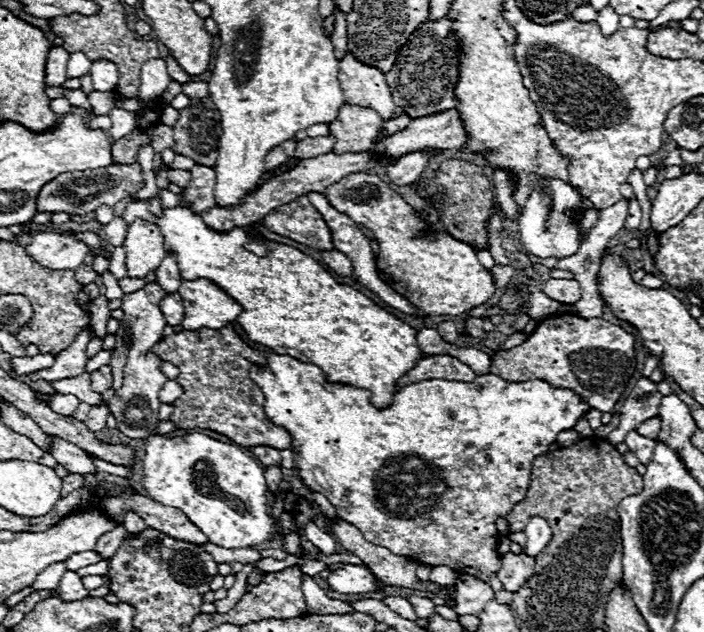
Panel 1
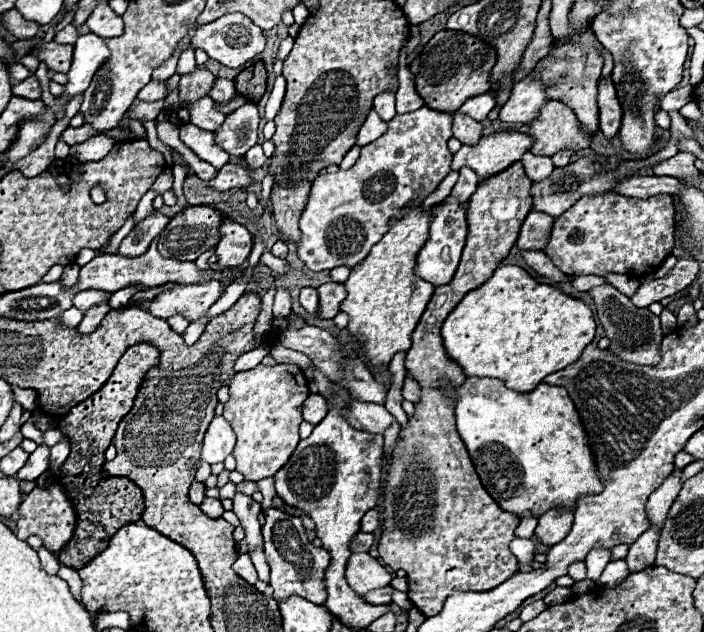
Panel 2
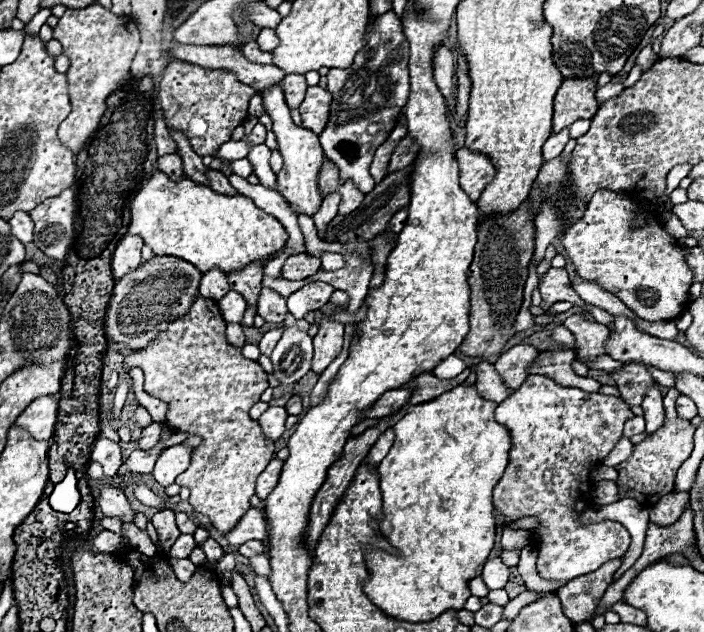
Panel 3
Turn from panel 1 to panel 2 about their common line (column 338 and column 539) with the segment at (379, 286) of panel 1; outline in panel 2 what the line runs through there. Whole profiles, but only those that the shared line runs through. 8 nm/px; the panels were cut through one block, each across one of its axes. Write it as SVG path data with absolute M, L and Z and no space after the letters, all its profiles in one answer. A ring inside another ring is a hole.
M532 210L522 224L522 230L516 242L518 248L520 250L544 250L552 232L552 224L554 224L552 216Z

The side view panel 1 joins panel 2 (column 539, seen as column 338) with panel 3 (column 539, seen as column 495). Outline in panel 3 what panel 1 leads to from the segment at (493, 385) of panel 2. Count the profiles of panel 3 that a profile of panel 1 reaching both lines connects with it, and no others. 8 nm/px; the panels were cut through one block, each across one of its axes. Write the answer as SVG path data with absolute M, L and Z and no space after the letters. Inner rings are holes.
M530 374L524 384L496 408L496 420L506 426L512 434L510 462L504 470L504 476L494 486L492 504L494 508L508 520L514 522L518 518L532 516L540 522L536 530L532 530L532 542L536 542L538 552L538 574L544 580L570 582L582 574L590 574L598 570L612 558L622 556L630 546L628 530L612 520L602 520L596 524L584 526L580 516L594 506L592 500L592 470L612 452L616 442L622 438L622 426L634 414L630 406L624 404L622 398L606 396L606 394L590 394L580 388L564 388L548 376Z

